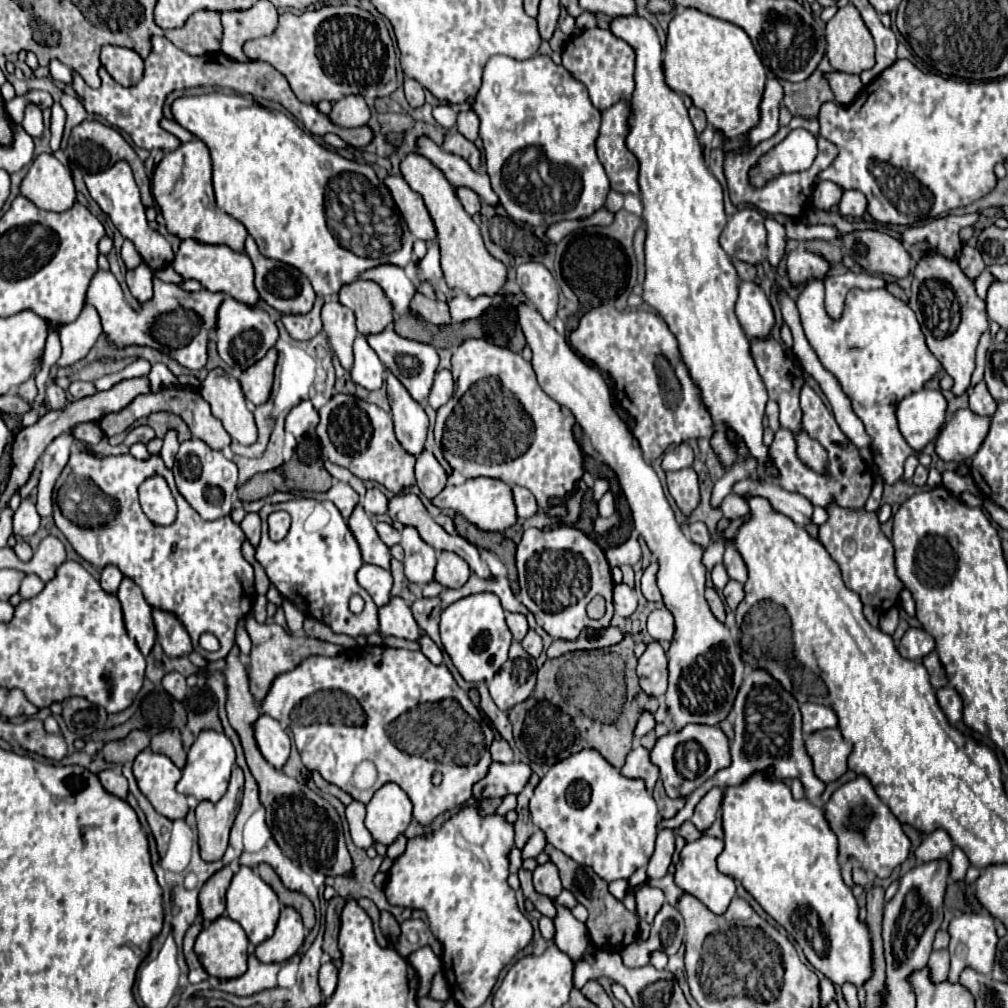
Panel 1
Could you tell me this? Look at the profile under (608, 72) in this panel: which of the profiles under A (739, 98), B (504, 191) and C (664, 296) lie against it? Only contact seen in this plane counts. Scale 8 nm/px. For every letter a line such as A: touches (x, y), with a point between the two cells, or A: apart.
A: apart
B: touches (583, 85)
C: touches (634, 61)

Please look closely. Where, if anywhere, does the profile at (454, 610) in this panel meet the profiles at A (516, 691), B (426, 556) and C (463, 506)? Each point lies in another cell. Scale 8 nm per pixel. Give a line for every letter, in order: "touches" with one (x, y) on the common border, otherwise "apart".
A: touches (505, 660)
B: apart
C: apart

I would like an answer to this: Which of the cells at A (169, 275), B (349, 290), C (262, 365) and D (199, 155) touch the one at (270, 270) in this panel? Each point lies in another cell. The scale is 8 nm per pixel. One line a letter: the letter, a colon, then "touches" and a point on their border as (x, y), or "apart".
A: apart
B: apart
C: apart
D: touches (244, 242)

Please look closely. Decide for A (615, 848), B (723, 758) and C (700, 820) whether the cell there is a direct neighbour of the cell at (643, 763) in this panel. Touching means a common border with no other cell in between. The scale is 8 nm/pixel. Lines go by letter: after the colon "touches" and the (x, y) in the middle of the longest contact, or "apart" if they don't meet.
A: touches (638, 780)
B: touches (654, 765)
C: apart

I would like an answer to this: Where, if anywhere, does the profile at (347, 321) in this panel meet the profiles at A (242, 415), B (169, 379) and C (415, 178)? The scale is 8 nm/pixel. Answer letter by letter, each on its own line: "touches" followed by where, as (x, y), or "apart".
A: apart
B: apart
C: apart

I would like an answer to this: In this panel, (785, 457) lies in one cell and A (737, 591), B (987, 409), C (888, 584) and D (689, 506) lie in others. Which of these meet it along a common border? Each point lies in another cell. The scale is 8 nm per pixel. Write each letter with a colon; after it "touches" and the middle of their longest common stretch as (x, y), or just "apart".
A: apart
B: apart
C: touches (844, 508)
D: apart

